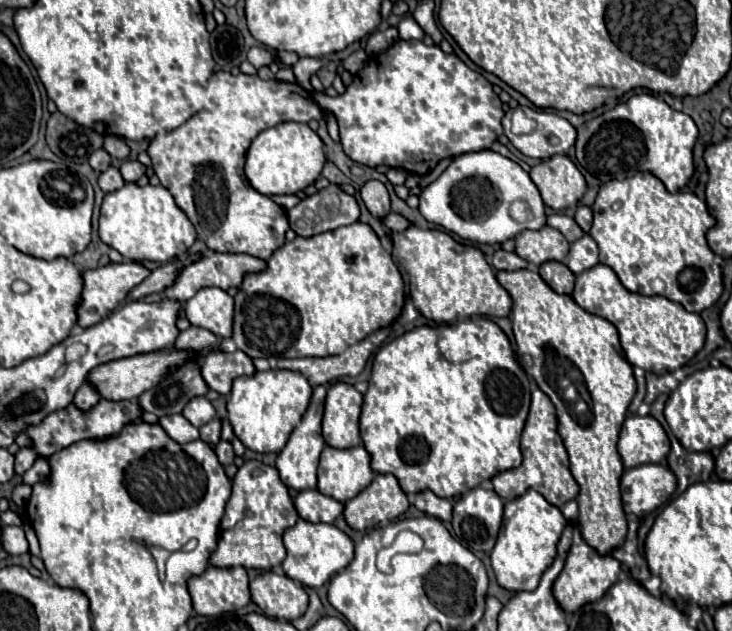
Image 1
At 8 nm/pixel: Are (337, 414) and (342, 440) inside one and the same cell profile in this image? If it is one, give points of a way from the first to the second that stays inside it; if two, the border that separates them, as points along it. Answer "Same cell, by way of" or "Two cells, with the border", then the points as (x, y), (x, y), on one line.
Same cell, by way of (340, 440)

